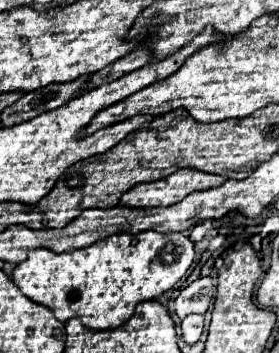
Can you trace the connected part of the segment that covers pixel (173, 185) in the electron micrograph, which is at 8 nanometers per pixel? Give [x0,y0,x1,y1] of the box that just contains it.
[121,170,227,208]

